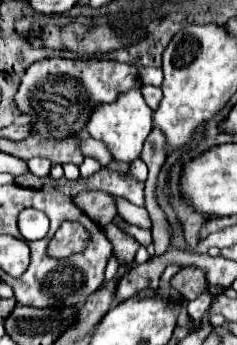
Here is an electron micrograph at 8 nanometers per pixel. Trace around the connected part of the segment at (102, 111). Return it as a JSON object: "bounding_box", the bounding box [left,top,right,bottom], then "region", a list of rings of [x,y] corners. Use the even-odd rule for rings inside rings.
{"bounding_box":[87,88,153,162],"region":[[[139,88],[123,92],[123,96],[119,96],[119,100],[111,104],[99,104],[99,108],[95,108],[95,112],[91,114],[91,122],[87,122],[87,132],[93,138],[103,140],[111,150],[111,154],[115,156],[115,160],[121,162],[133,162],[135,158],[139,158],[143,142],[149,136],[151,128],[153,128],[153,110],[145,104]]]}

